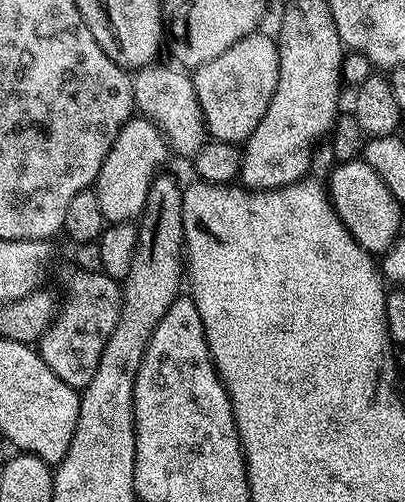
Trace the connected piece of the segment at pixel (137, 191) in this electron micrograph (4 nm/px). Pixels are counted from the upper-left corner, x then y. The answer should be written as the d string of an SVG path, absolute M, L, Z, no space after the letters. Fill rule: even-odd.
M133 118L125 122L118 138L114 138L114 146L110 154L106 154L106 162L102 162L102 170L98 170L98 178L94 185L98 207L102 210L108 224L127 224L139 217L140 211L144 209L151 181L163 169L160 167L164 164L164 156L160 151L165 151L165 148L164 137L157 133L156 128L148 120Z

